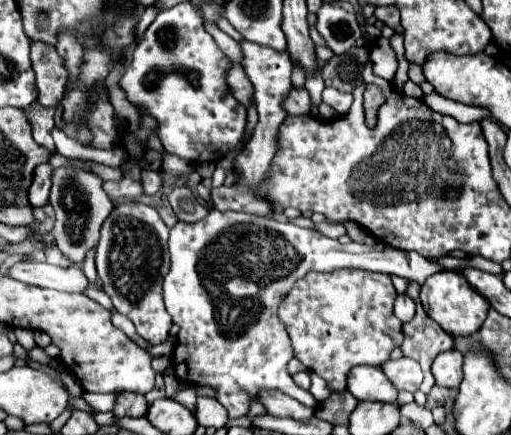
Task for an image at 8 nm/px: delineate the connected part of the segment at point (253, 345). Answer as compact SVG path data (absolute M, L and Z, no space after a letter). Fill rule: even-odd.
M210 210L210 214L200 222L176 222L176 226L169 233L168 251L170 269L168 276L164 278L164 304L168 314L172 316L172 322L180 328L176 336L178 344L174 350L176 376L186 384L214 388L216 400L228 410L230 418L246 416L250 410L250 402L258 400L258 392L262 390L280 390L296 398L304 406L318 406L316 398L310 392L298 388L286 370L294 354L286 328L278 318L278 306L282 304L282 298L286 298L296 280L300 280L312 270L332 272L342 268L354 268L396 274L406 280L416 280L424 284L428 276L442 270L440 266L422 258L418 252L394 250L386 244L340 244L338 240L326 238L316 230L306 230L294 224L282 224L278 220L254 214L218 210Z

